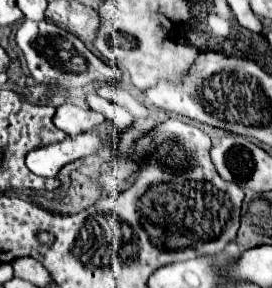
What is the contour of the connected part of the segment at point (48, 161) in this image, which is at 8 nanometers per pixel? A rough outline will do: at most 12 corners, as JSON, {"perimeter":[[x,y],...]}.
{"perimeter":[[89,132],[29,151],[35,175],[55,177],[61,167],[103,147]]}

